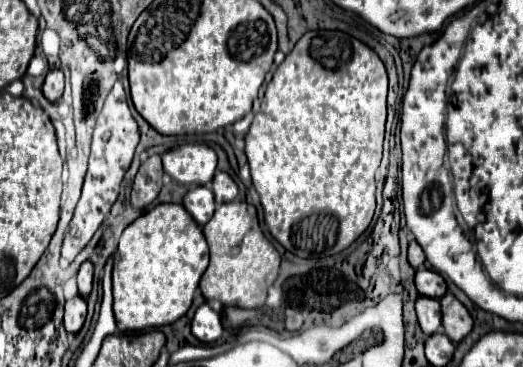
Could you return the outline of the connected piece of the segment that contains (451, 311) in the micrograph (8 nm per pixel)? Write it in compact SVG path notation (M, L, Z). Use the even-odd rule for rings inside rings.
M447 293L441 299L441 311L443 311L443 333L453 343L461 343L473 329L473 319L469 311L451 293Z

